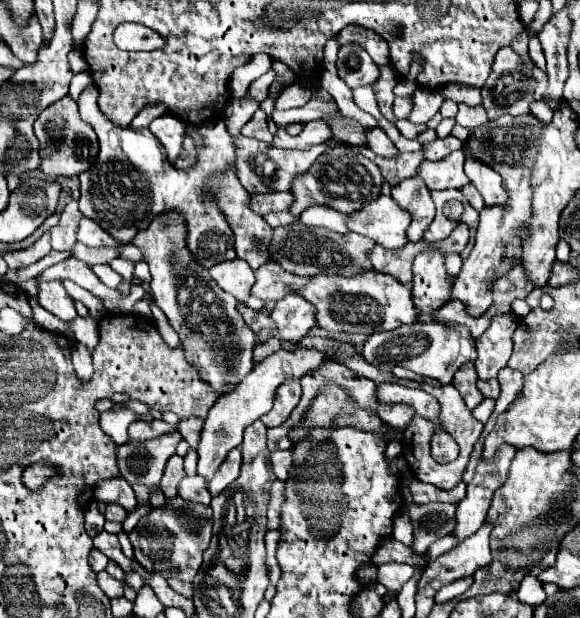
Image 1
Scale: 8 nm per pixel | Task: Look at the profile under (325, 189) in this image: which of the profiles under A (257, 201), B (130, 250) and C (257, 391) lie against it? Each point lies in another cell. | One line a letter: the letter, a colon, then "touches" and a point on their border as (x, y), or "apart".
A: touches (292, 199)
B: apart
C: apart

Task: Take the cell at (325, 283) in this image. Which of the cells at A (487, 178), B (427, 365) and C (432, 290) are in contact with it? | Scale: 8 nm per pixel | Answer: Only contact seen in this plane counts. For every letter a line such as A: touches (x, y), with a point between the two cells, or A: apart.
A: apart
B: touches (392, 329)
C: touches (413, 303)

